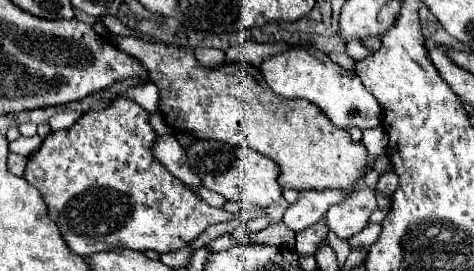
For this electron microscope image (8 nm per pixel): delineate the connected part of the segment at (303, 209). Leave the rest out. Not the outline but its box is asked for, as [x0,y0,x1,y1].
[283,190,351,232]

